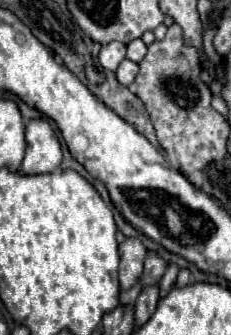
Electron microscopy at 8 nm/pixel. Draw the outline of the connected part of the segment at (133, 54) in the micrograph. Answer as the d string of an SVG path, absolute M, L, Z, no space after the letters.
M133 40L133 42L129 42L127 44L127 58L129 60L133 60L133 62L139 62L139 60L143 60L143 56L147 54L147 46L143 44L143 40Z

